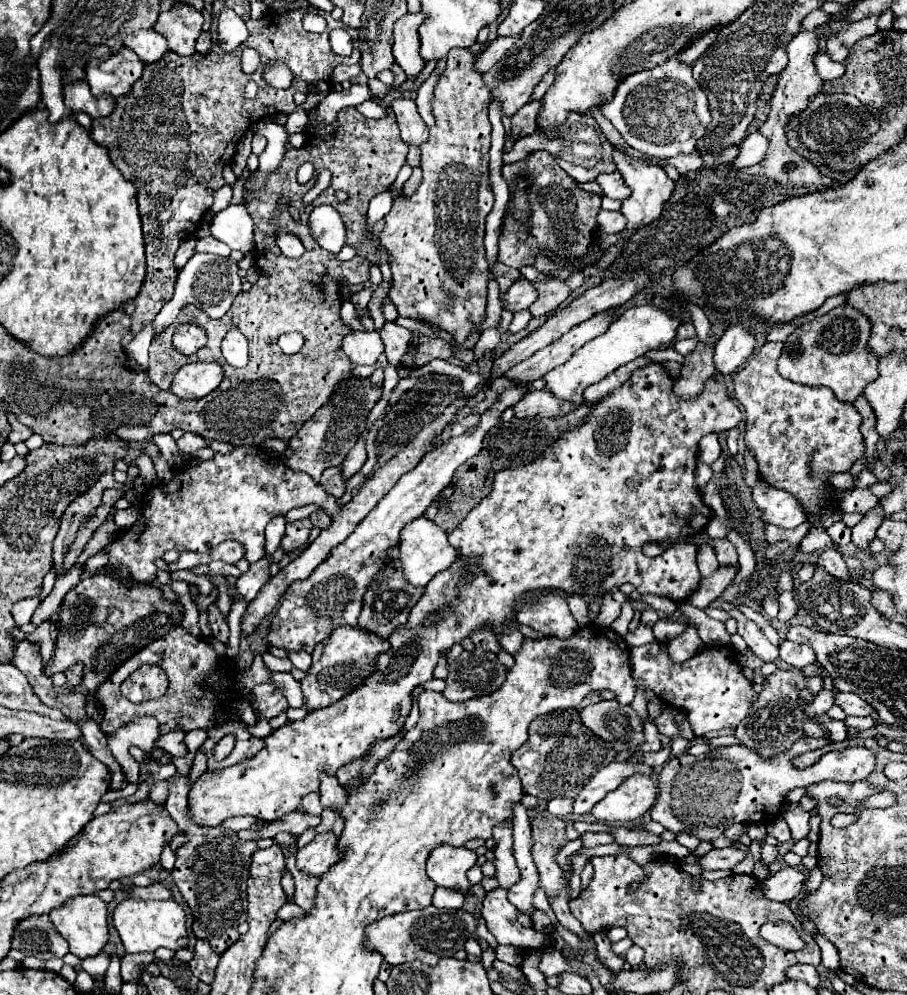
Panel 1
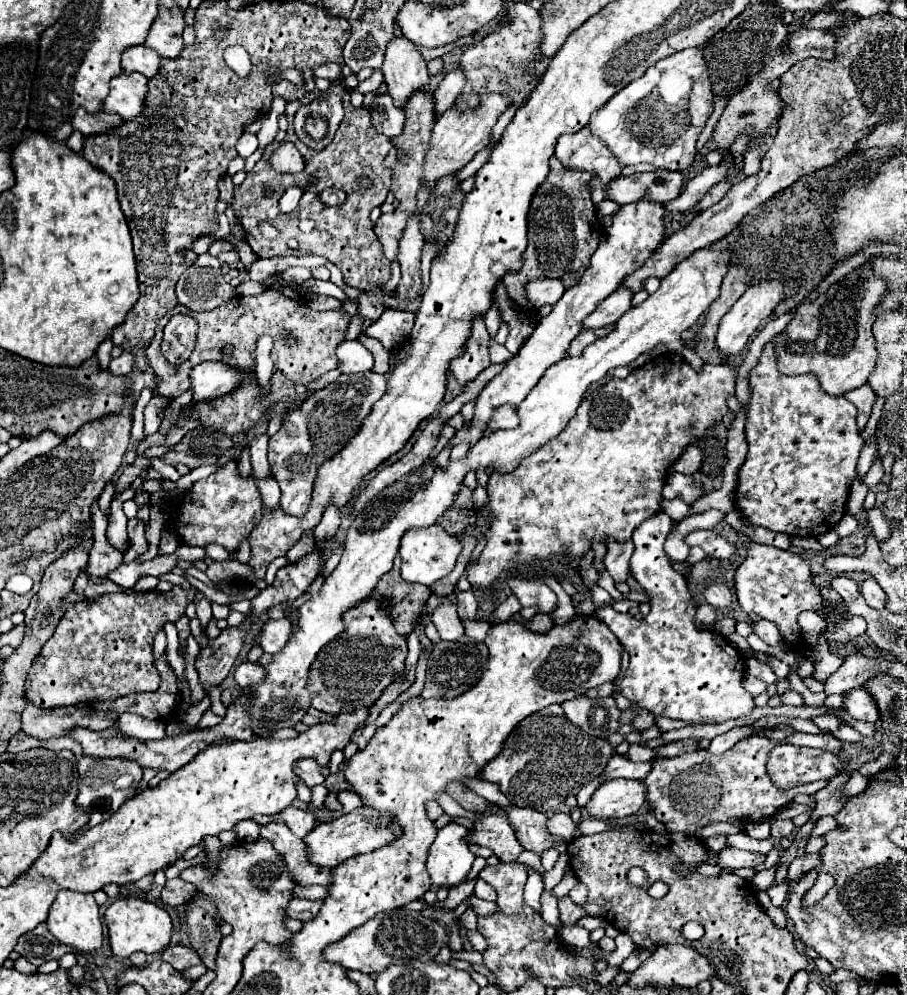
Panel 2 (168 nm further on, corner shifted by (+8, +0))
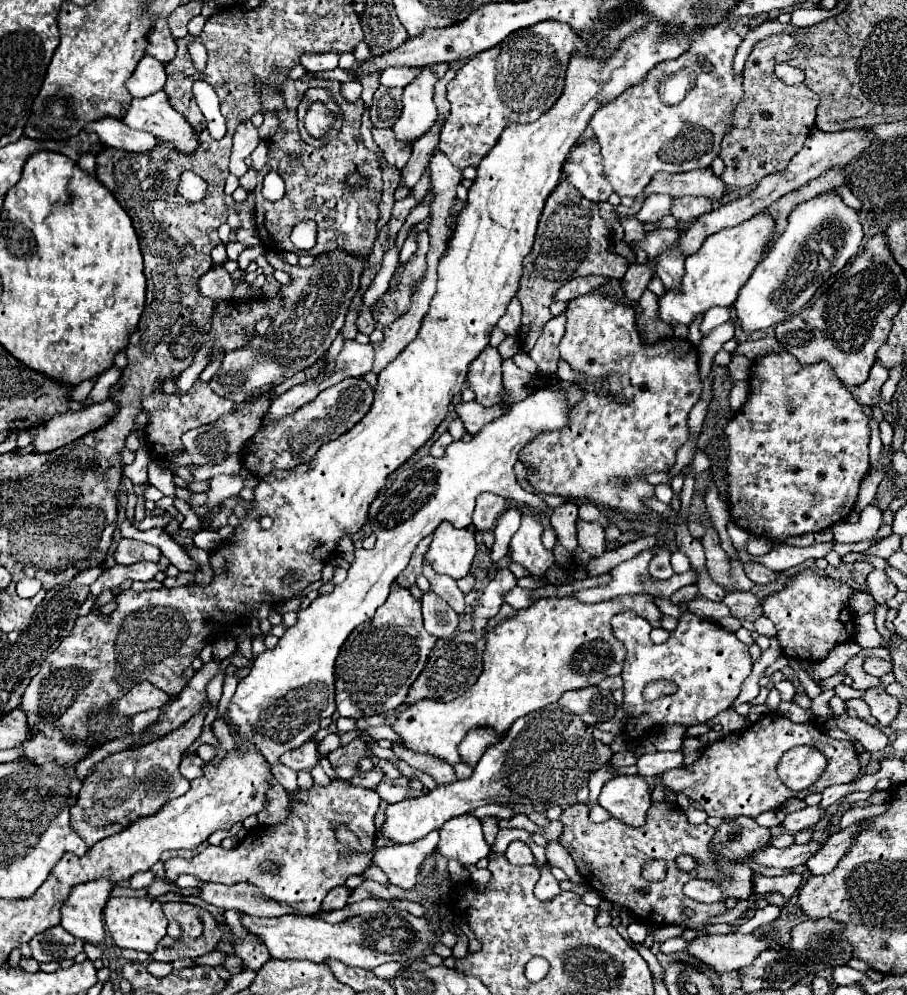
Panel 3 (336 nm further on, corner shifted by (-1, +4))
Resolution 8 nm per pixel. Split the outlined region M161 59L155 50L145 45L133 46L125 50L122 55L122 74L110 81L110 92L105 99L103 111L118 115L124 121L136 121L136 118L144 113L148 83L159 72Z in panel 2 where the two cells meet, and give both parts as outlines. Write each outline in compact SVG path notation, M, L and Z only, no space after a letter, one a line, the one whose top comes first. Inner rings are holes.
M145 45L133 46L122 55L122 71L128 74L139 73L152 80L159 72L160 60L155 50Z
M122 71L110 81L110 92L105 99L103 111L118 115L124 121L136 121L144 113L145 97L149 79L143 74Z

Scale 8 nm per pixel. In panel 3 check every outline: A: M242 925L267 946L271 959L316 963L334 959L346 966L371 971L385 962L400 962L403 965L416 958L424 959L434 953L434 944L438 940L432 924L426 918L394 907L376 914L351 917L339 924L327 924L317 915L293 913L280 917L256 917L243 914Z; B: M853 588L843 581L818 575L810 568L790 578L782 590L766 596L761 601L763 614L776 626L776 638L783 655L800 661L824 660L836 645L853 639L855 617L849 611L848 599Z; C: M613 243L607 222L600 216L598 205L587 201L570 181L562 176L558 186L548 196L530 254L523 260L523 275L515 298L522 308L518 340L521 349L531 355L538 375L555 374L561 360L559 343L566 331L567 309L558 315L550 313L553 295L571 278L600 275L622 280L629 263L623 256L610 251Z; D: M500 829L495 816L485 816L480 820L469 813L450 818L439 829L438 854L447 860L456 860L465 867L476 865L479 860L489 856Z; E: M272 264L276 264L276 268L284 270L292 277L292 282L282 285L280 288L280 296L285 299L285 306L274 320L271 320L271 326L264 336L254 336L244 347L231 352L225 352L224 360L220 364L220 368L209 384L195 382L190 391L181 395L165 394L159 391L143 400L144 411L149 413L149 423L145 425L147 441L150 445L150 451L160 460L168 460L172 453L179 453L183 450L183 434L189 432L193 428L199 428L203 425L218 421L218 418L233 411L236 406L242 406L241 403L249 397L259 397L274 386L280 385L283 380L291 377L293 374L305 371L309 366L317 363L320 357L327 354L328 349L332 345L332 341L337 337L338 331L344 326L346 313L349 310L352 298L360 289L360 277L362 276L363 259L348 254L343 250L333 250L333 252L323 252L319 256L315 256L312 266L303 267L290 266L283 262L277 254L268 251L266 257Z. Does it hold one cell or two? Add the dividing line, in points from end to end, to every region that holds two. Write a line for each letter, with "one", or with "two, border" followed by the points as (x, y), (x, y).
A: one
B: one
C: two, border (553, 315), (544, 324), (529, 353)
D: two, border (480, 820), (483, 839), (490, 847)
E: two, border (209, 384), (214, 391), (224, 398), (228, 398), (235, 406)

